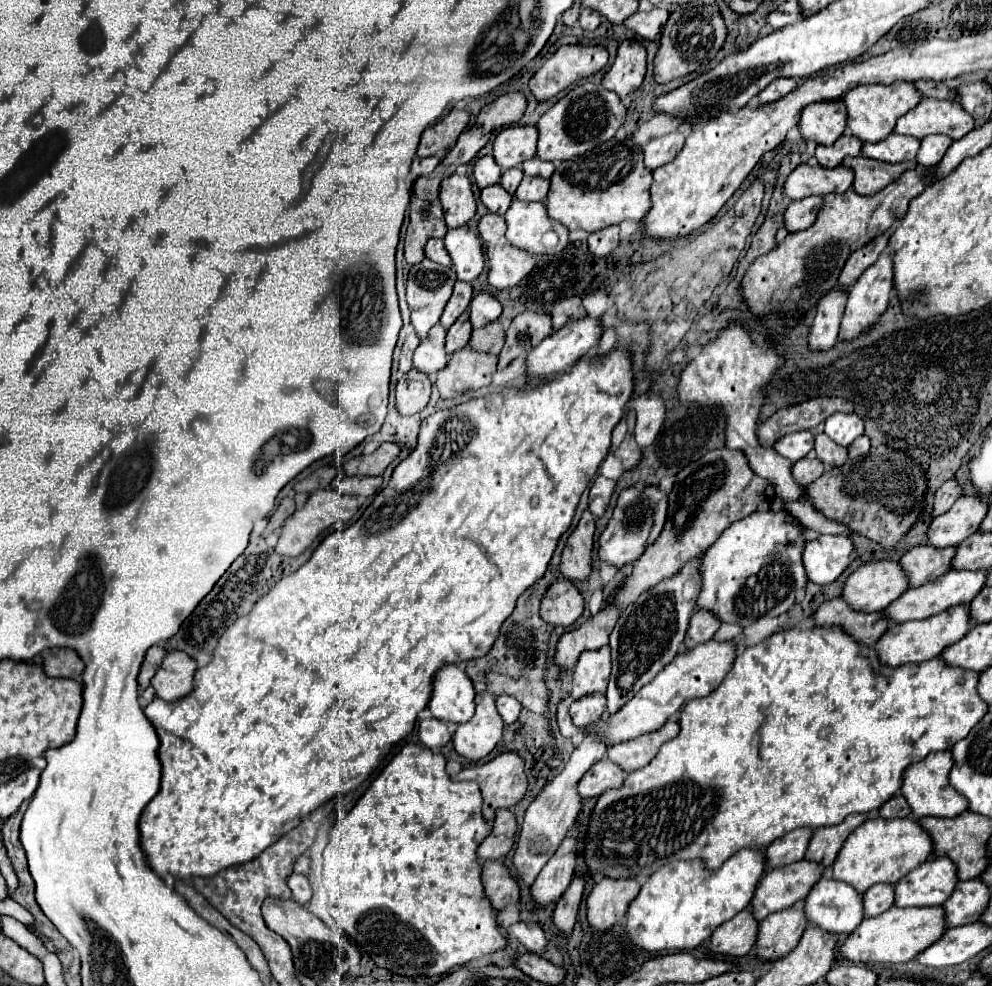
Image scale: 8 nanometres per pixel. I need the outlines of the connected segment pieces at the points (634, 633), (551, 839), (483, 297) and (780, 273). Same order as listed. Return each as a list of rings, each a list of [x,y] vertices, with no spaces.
[[[691,559],[675,577],[661,581],[653,589],[641,593],[641,597],[623,609],[611,633],[611,659],[613,671],[607,687],[607,713],[615,713],[625,705],[643,685],[647,685],[673,657],[685,639],[689,617],[693,611],[693,601],[697,599],[697,589],[701,589],[701,577],[697,573],[697,559]]]
[[[581,741],[581,745],[573,751],[569,763],[565,765],[565,769],[535,797],[535,801],[525,811],[523,827],[521,827],[519,841],[517,841],[515,855],[513,855],[513,867],[515,867],[517,879],[521,883],[525,883],[527,887],[533,885],[533,881],[537,879],[543,865],[553,857],[553,853],[565,839],[569,827],[575,823],[577,813],[581,811],[581,797],[579,797],[575,785],[577,785],[579,777],[589,769],[589,765],[593,765],[605,757],[605,751],[607,751],[605,745],[597,745],[597,741]]]
[[[479,293],[473,297],[469,305],[469,321],[473,327],[485,327],[487,323],[499,319],[501,315],[501,303],[489,295],[489,293]]]
[[[917,165],[917,169],[903,173],[899,181],[893,181],[881,193],[869,197],[863,197],[853,189],[841,195],[825,195],[825,205],[809,229],[789,233],[773,251],[757,257],[747,269],[743,277],[743,301],[757,317],[777,311],[789,315],[789,325],[793,325],[793,319],[801,315],[807,315],[811,321],[821,293],[839,283],[839,275],[849,253],[889,231],[897,223],[901,213],[907,211],[909,201],[927,187],[927,181],[923,181],[927,171],[927,167]]]

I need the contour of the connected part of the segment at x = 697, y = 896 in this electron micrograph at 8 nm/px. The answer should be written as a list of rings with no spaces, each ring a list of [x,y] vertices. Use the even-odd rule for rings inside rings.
[[[741,849],[741,853],[725,861],[717,871],[705,869],[701,861],[673,861],[665,865],[665,869],[657,869],[629,903],[625,935],[635,947],[649,953],[699,947],[721,923],[729,921],[749,905],[753,889],[765,873],[761,853],[763,851],[757,849]]]

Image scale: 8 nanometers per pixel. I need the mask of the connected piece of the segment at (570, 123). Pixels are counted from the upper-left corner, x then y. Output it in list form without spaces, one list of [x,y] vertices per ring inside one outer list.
[[[591,81],[581,83],[575,89],[571,89],[565,97],[561,97],[537,121],[537,131],[539,131],[537,157],[551,163],[563,163],[575,155],[583,155],[595,149],[597,145],[609,141],[623,125],[625,115],[627,115],[627,109],[613,91],[607,91],[601,85],[595,85]]]

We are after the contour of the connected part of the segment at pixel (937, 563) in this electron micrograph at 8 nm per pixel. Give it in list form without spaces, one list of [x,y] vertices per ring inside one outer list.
[[[917,545],[911,551],[907,551],[899,559],[899,565],[907,577],[909,587],[921,587],[947,573],[953,553],[955,547],[933,549],[931,545]]]

